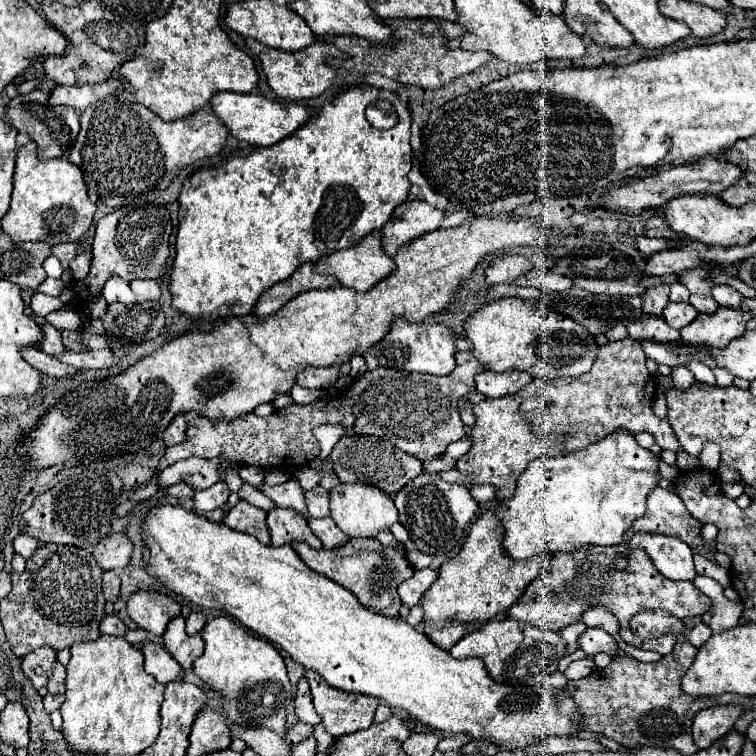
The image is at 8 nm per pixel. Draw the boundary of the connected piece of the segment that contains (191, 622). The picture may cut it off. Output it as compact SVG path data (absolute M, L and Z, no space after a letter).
M197 611L197 613L191 613L189 617L187 617L187 635L197 635L201 629L203 629L203 625L205 625L205 613L201 613L201 611Z

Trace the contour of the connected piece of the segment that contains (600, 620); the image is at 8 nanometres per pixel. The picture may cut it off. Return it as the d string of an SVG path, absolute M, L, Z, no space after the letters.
M599 605L587 609L587 611L581 615L581 619L583 619L583 623L585 623L587 627L605 629L605 631L611 633L611 635L615 635L615 633L619 631L619 621L617 621L617 617L615 617L609 609L599 607Z

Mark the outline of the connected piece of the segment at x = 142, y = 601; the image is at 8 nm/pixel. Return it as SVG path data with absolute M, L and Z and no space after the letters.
M139 591L127 601L129 617L145 631L153 635L163 635L167 623L181 613L181 605L161 593L155 591Z

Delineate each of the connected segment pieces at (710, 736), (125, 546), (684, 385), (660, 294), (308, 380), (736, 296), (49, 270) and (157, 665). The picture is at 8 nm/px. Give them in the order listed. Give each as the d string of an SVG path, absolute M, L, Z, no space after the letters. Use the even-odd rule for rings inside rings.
M741 703L721 705L721 707L709 707L695 715L693 719L693 741L699 749L707 749L713 741L729 733L739 719L739 715L745 711Z
M115 533L105 537L93 547L93 557L103 571L125 567L133 553L133 545L125 533Z
M681 365L679 367L673 367L671 369L671 375L673 375L673 381L675 381L675 387L677 389L689 389L695 383L693 373L689 369L681 367Z
M659 287L647 289L641 299L643 299L643 311L651 313L651 315L661 315L665 305L669 303L667 301L667 291L659 291Z
M307 367L297 373L297 385L305 389L325 389L339 377L339 369L333 367Z
M715 285L713 287L713 297L719 305L723 307L741 307L741 303L745 301L745 297L741 293L737 293L733 287L729 285Z
M53 255L45 259L45 263L43 263L43 269L45 269L45 273L47 273L49 277L55 277L55 279L59 279L59 277L61 277L61 273L63 273L61 261L59 261L57 257L53 257Z
M143 641L141 645L141 653L145 655L145 671L151 673L159 683L167 685L171 681L183 679L181 665L173 657L169 657L169 653L161 645L153 641Z

